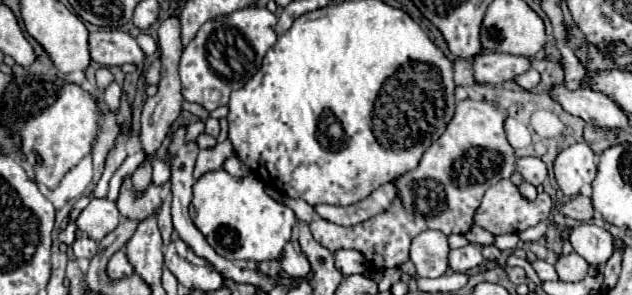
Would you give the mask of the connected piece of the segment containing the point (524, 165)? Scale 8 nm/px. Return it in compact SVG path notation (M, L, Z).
M533 156L519 158L517 160L517 170L533 186L541 186L545 182L545 178L547 178L547 166L543 164L541 158L533 158Z

